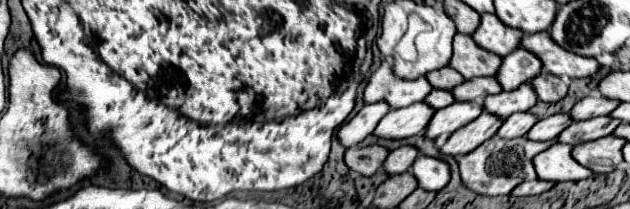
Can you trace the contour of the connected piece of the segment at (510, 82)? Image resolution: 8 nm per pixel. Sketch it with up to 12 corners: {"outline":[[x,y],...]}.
{"outline":[[518,47],[496,73],[502,89],[516,89],[542,71],[532,51]]}

